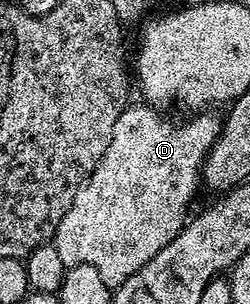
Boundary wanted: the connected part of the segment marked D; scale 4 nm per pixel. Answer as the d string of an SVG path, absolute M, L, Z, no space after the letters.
M140 105L126 106L119 120L115 120L115 132L111 132L111 144L107 144L103 160L75 192L75 200L71 200L71 208L67 208L51 243L67 268L91 264L111 288L123 284L127 276L135 276L143 264L175 240L190 217L189 205L197 189L202 189L205 158L212 154L215 140L221 136L222 119L213 115L216 113L197 112L176 126L161 115L164 113L160 109Z

